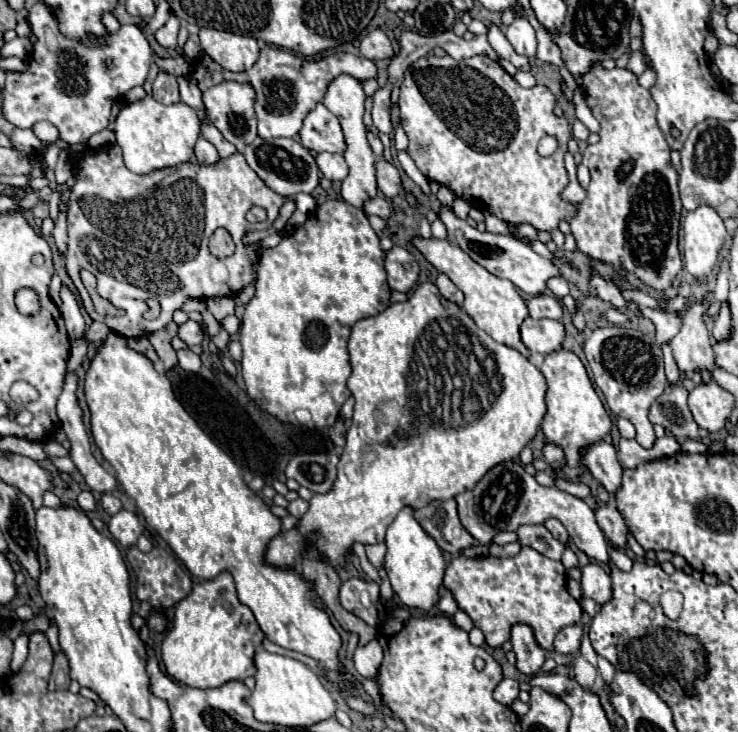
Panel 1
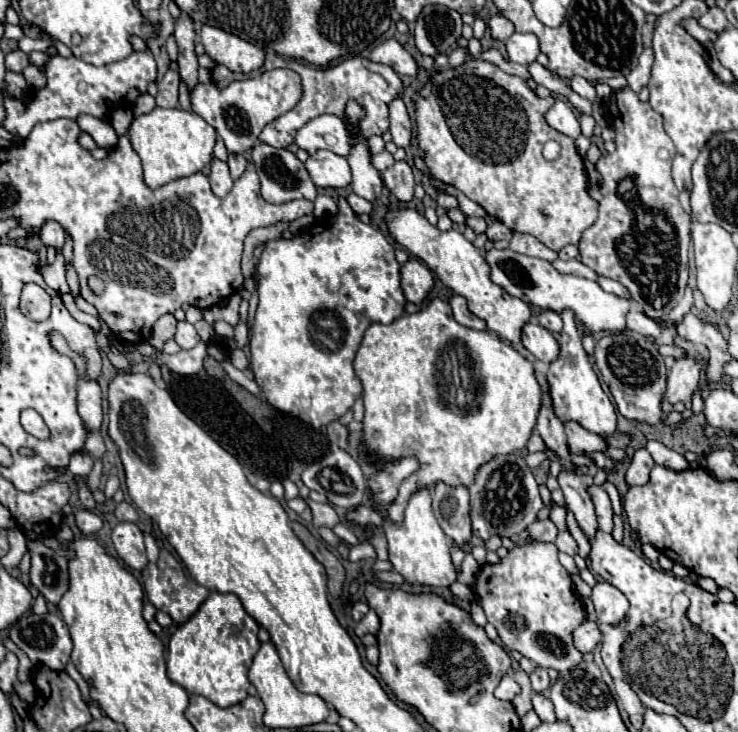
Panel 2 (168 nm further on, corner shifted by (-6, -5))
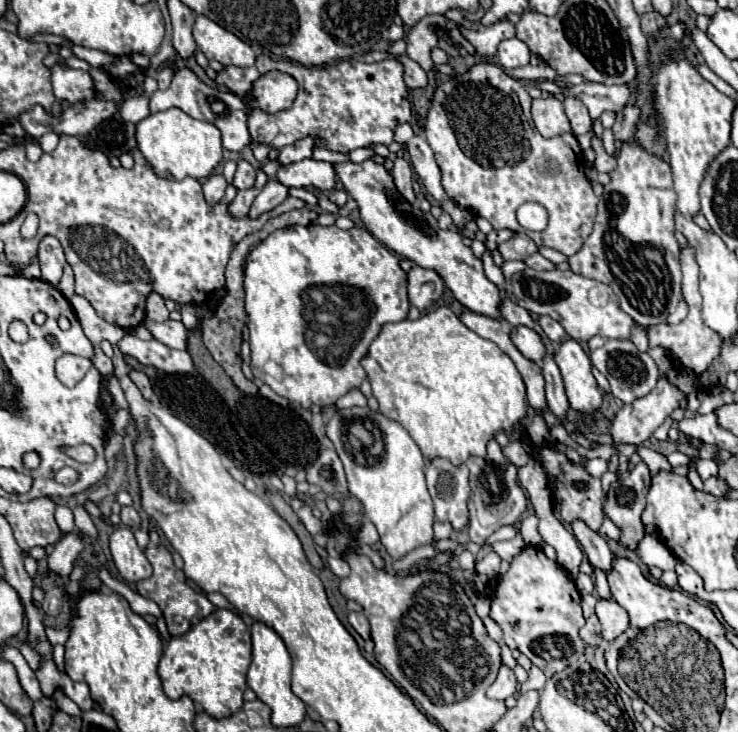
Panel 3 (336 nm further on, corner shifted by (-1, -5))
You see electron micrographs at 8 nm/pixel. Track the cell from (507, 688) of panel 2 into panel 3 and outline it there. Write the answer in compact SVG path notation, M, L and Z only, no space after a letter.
M501 666L497 680L487 690L487 696L495 698L495 700L505 700L505 698L513 696L515 692L517 692L517 680L515 680L513 670L507 666Z

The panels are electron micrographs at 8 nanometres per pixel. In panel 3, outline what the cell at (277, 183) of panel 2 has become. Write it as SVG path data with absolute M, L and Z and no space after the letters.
M269 180L265 184L265 188L257 194L251 210L249 210L249 218L259 218L263 212L273 210L275 206L279 206L285 198L287 198L287 190L283 184L277 184L277 180Z

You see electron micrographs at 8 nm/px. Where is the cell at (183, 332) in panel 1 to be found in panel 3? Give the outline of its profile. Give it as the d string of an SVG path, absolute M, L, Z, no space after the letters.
M145 318L141 324L161 344L165 344L169 348L177 348L177 350L185 350L187 348L187 328L183 326L183 322L175 322L175 320L155 322L155 320Z

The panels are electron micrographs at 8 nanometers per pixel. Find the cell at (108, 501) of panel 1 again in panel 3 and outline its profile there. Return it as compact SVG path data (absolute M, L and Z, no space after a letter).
M125 506L125 508L121 510L121 522L123 522L127 528L135 528L135 526L141 524L141 518L139 518L139 514L137 514L137 510L135 510L133 506Z

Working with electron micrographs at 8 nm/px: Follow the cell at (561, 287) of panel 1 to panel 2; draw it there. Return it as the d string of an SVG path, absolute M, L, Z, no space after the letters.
M570 308L562 310L564 328L560 332L560 356L550 364L548 368L548 386L550 386L550 398L554 406L554 414L562 422L578 422L582 428L596 432L600 436L612 436L616 432L616 410L608 396L604 394L598 376L588 360L586 350L582 348L582 332L578 332L574 312Z

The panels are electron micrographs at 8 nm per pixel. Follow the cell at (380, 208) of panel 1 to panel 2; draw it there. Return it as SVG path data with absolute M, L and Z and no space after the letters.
M350 194L346 200L348 200L350 208L352 208L356 214L372 214L372 210L374 210L368 200L362 200L362 198L356 196L356 194Z

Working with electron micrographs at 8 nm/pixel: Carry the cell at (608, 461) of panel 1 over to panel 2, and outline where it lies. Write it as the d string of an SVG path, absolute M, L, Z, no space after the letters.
M568 422L566 426L566 436L568 436L568 446L574 454L592 454L592 452L604 452L608 448L608 442L594 434L584 430L580 424L576 422Z

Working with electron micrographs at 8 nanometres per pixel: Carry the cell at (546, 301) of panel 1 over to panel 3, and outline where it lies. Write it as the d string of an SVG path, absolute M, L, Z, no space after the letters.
M541 316L537 322L539 322L539 326L543 328L543 332L549 336L549 340L551 340L551 342L561 344L561 342L565 340L565 330L563 330L563 328L561 328L561 324L559 324L559 322L555 322L551 316Z

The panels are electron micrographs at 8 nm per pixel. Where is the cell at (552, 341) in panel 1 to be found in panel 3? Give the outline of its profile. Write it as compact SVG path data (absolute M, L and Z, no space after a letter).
M515 326L511 330L511 340L525 358L537 362L539 366L543 364L545 346L543 346L543 342L541 342L541 338L539 338L539 334L535 330L525 328L525 326Z

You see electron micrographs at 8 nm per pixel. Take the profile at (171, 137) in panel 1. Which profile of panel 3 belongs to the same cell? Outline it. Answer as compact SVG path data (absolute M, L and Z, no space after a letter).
M179 108L149 114L145 120L137 124L135 136L141 154L153 166L153 170L165 178L173 178L173 180L183 180L187 176L197 180L207 178L223 160L221 132L209 122L187 116Z

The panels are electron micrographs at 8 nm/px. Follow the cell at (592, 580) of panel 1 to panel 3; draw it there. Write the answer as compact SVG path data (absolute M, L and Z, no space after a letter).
M599 600L597 616L603 626L603 640L607 642L615 640L629 628L629 616L615 600Z

